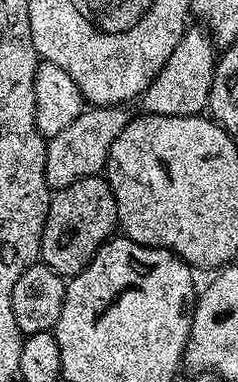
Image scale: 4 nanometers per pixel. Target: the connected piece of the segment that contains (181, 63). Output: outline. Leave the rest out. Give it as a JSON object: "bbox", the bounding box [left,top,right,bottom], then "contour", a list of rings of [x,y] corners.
{"bbox":[141,25,216,117],"contour":[[[196,25],[187,28],[183,39],[170,53],[170,58],[166,59],[161,71],[148,85],[146,92],[141,94],[141,110],[144,113],[171,117],[199,116],[208,105],[215,62],[216,47],[207,32]]]}

